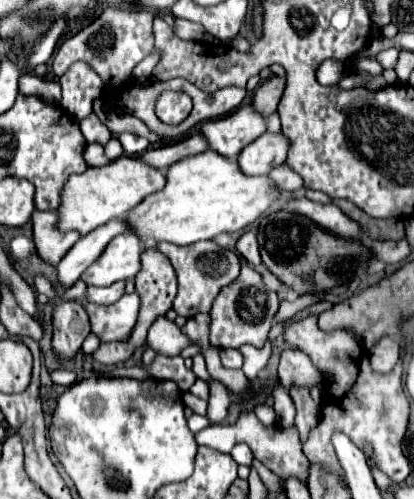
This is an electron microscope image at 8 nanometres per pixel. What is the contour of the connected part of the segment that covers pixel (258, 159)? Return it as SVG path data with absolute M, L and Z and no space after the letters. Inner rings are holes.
M264 132L254 142L250 142L238 156L240 172L246 176L270 174L270 170L286 160L288 140L284 134Z

